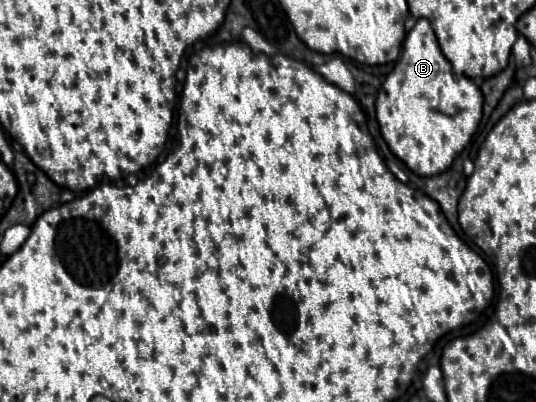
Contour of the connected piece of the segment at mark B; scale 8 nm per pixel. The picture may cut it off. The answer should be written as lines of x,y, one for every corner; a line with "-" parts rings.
419,19
403,41
403,53
377,95
377,121
389,149
417,175
443,173
475,133
483,95
463,73
455,73
443,57
427,19

